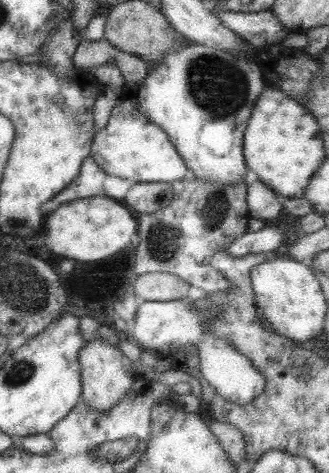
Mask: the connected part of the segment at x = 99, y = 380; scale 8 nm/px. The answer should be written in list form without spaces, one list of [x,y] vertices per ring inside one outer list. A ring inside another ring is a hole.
[[[100,339],[90,340],[80,351],[79,365],[81,368],[81,400],[94,412],[110,411],[118,405],[134,386],[133,363],[124,355],[118,346],[110,345]]]

